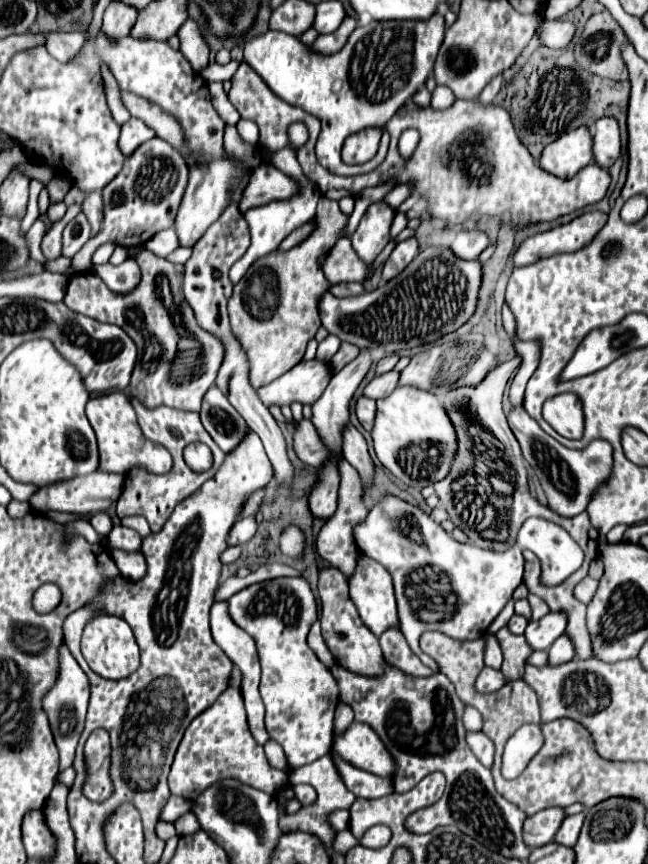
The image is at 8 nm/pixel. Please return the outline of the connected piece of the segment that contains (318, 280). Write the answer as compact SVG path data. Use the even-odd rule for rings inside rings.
M327 197L319 199L317 211L321 211L321 219L317 221L317 229L311 237L287 253L275 251L269 257L261 257L233 289L233 297L229 301L231 329L247 351L251 385L255 389L293 369L303 359L307 343L321 327L319 293L325 293L329 285L317 265L317 259L337 241L339 233L347 227L349 217L341 213L337 201Z

